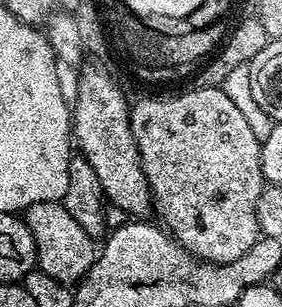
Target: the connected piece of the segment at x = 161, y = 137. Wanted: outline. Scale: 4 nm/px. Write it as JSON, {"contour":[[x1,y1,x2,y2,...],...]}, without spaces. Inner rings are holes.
{"contour":[[188,88,176,97,147,97,130,106,131,130,141,155,143,170,151,188,154,212,168,233,201,261,231,265,261,234,257,223,257,199,265,188,261,167,262,144,253,135,253,127,239,108,225,95,223,88]]}

